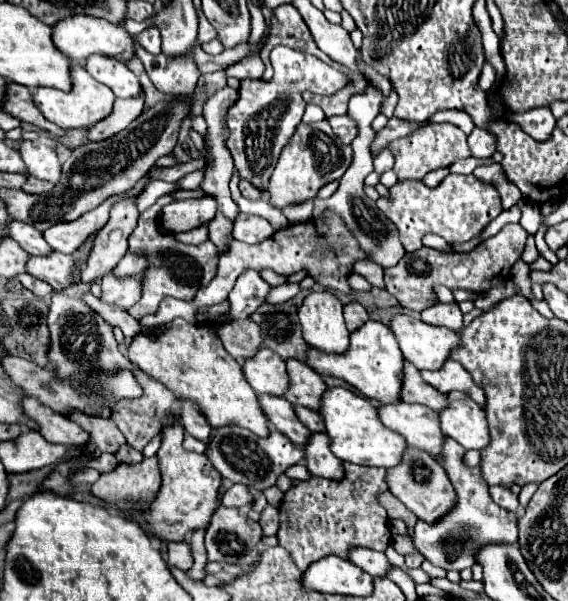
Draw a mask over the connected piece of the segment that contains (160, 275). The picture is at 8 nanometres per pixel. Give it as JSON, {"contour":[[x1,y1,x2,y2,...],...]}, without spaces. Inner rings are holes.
{"contour":[[162,196,158,198,158,202,140,216,136,230,130,236,130,252,134,254,142,254,148,262,146,270,144,270,144,278,142,278,142,298,138,304,134,304,128,314,134,316,136,320,140,320,146,314,156,314,158,304,164,296,172,296,172,298,180,298,180,300,192,300,194,294,198,292,198,288,202,288,202,284,206,286,214,274,216,274,216,264,218,264,218,250,214,248,214,244,210,240,192,246,192,244,182,244,180,240,176,240,174,234,164,232,158,224,158,214,162,210,162,206,166,202,170,202,170,196],[182,252,182,254,180,254],[182,256,182,264,178,262,178,266,168,266,168,260,180,260]]}

